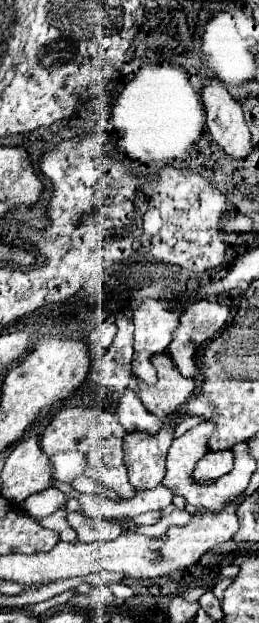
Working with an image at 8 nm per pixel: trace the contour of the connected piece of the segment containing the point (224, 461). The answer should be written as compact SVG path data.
M210 450L198 460L190 480L192 482L216 480L216 478L228 474L232 470L232 464L234 464L234 456L232 456L230 450L224 450L224 452L212 452Z

